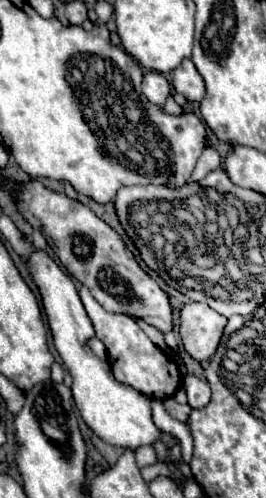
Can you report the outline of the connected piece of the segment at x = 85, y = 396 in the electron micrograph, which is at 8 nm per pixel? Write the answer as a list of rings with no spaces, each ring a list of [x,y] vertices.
[[[34,251],[28,261],[30,273],[40,289],[42,305],[48,317],[48,325],[54,337],[54,347],[60,353],[64,365],[68,367],[72,375],[72,397],[76,403],[76,409],[80,411],[84,423],[106,443],[124,447],[124,449],[138,449],[142,445],[152,445],[158,435],[164,437],[164,443],[168,447],[174,445],[172,435],[164,435],[154,423],[150,415],[150,399],[142,395],[140,391],[120,383],[114,379],[110,365],[106,361],[100,361],[90,347],[86,345],[86,339],[94,335],[92,323],[82,307],[82,301],[78,297],[78,291],[72,283],[72,277],[64,273],[54,259],[48,257],[46,251]]]

